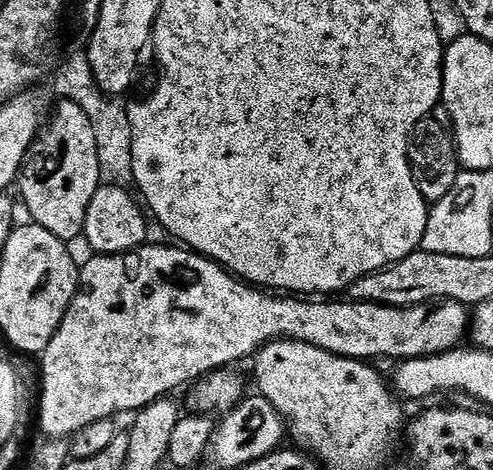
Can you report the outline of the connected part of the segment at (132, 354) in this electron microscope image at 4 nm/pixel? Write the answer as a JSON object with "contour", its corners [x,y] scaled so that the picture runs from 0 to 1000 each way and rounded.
{"contour":[[[298,517],[264,538],[209,538],[185,545],[176,564],[162,572],[162,604],[158,626],[146,636],[122,696],[112,704],[97,738],[83,751],[85,768],[85,864],[77,870],[77,896],[85,902],[91,928],[101,934],[140,934],[197,896],[219,896],[237,889],[237,879],[270,881],[274,874],[308,860],[316,851],[351,838],[351,828],[367,819],[383,821],[387,815],[412,804],[420,794],[438,785],[481,779],[481,768],[513,762],[523,745],[531,743],[546,726],[578,721],[606,726],[633,738],[649,738],[657,747],[677,751],[686,760],[716,760],[720,768],[748,770],[751,760],[807,760],[805,764],[838,764],[844,760],[884,760],[905,751],[931,732],[935,717],[947,715],[957,689],[957,666],[947,651],[923,640],[890,640],[868,649],[838,649],[832,657],[805,657],[793,649],[757,649],[736,640],[708,636],[590,636],[580,628],[550,628],[523,611],[509,611],[485,591],[469,585],[450,566],[440,564],[424,547],[391,536],[375,526],[320,521],[329,517]]]}

